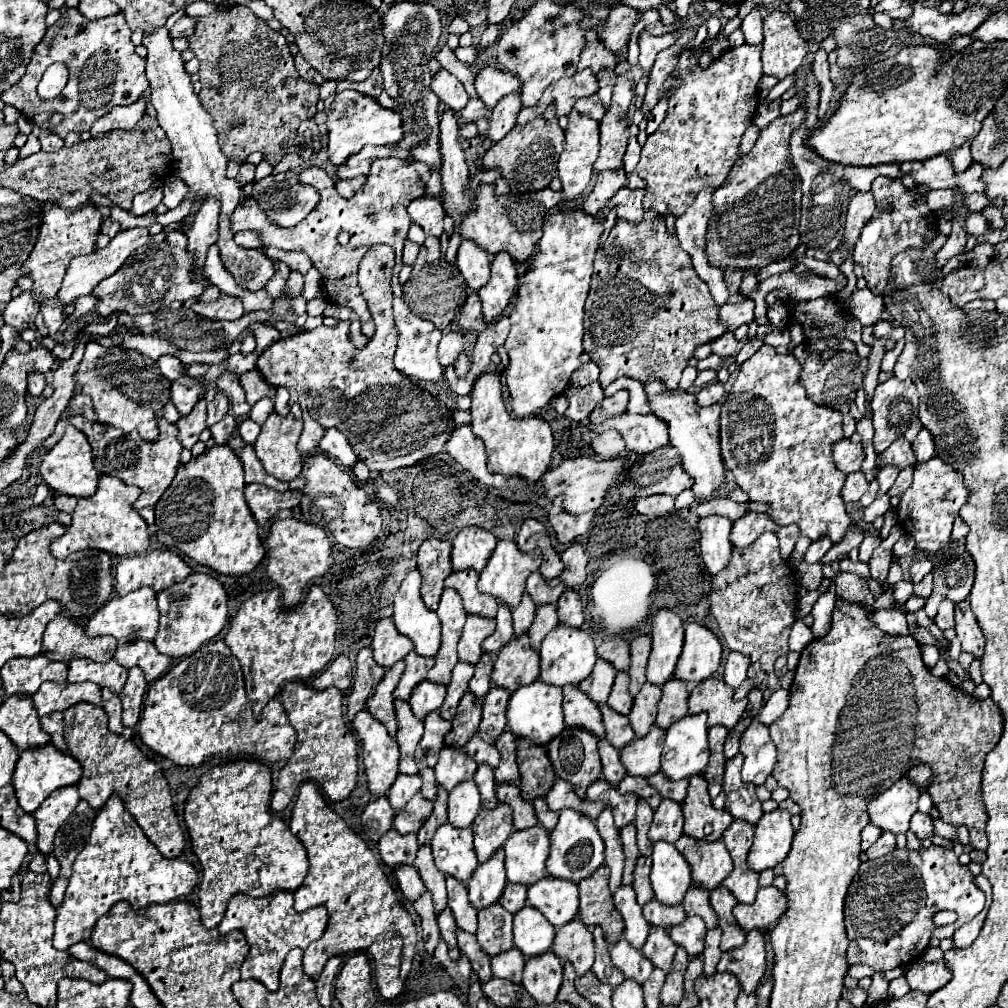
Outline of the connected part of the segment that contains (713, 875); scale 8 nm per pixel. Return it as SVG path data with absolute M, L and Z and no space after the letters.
M683 836L681 840L677 840L675 848L689 862L693 886L697 886L697 888L703 888L703 890L719 888L721 882L733 870L731 856L729 856L723 840L705 842L705 840L693 840L689 836Z

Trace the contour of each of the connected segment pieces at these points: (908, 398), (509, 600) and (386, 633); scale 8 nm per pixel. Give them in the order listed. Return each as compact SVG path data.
M895 376L889 378L887 382L879 384L875 388L875 396L873 396L873 426L875 426L875 438L873 438L873 444L875 444L875 452L881 454L895 438L897 438L897 432L905 432L909 428L909 424L913 420L917 420L917 408L919 408L919 394L917 394L917 388L915 384L907 378L907 380L897 380Z
M499 540L489 564L485 566L485 572L481 572L481 576L479 576L479 592L497 598L499 604L505 604L505 606L509 606L513 610L513 608L519 606L519 602L523 598L525 582L527 582L529 574L537 572L539 566L541 566L541 550L539 548L535 548L529 554L525 554L525 552L521 554L521 550L517 548L515 542Z
M381 618L373 636L373 658L379 666L391 668L395 662L403 660L415 646L409 638L397 632L391 618Z

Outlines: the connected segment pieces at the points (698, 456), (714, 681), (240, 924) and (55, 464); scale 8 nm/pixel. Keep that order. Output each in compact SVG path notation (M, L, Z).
M649 378L645 384L645 394L651 406L651 412L659 416L667 428L669 428L669 440L671 446L677 448L683 460L685 472L695 478L693 494L703 502L711 500L719 494L721 484L725 482L725 466L721 460L721 448L719 448L719 404L713 404L709 408L697 408L693 394L683 390L667 390L661 386L661 380Z
M709 678L697 684L689 696L689 714L707 712L709 728L711 726L725 726L733 728L747 708L745 702L733 700L733 688L727 686L721 678Z
M277 892L277 896L253 898L253 896L233 896L229 900L229 908L219 924L219 933L227 935L233 930L245 934L251 952L245 964L241 966L241 980L257 980L265 984L269 990L279 988L279 970L285 962L285 956L293 948L307 948L311 942L319 940L327 928L327 910L321 906L309 908L305 912L295 912L293 908L293 894L291 892Z
M69 426L65 436L43 456L41 476L43 476L45 484L57 494L67 494L67 496L75 496L75 498L93 496L93 492L97 492L99 474L93 466L93 454L91 454L87 436L81 430Z

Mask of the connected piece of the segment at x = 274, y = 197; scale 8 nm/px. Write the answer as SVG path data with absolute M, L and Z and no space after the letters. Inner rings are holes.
M297 172L267 176L255 182L253 192L243 200L248 198L255 198L273 222L287 228L299 224L317 204L317 192L305 188L297 180Z

